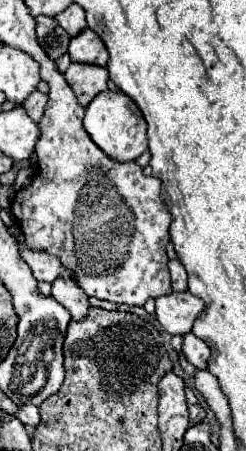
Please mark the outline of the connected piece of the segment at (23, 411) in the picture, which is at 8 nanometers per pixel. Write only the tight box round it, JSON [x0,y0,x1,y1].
[16,406,40,426]

